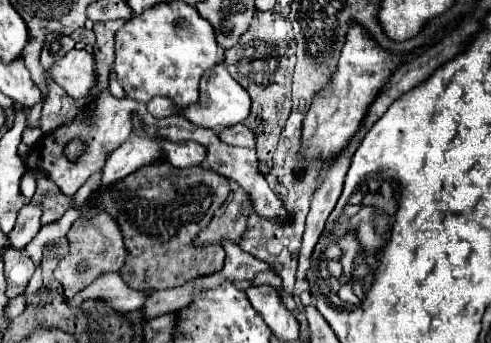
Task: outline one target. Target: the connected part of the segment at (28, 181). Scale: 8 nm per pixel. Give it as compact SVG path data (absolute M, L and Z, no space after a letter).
M27 171L27 175L23 175L23 179L21 179L21 193L23 193L27 199L31 199L33 193L35 193L35 189L37 189L37 179L35 179L35 175L31 175L31 173Z

